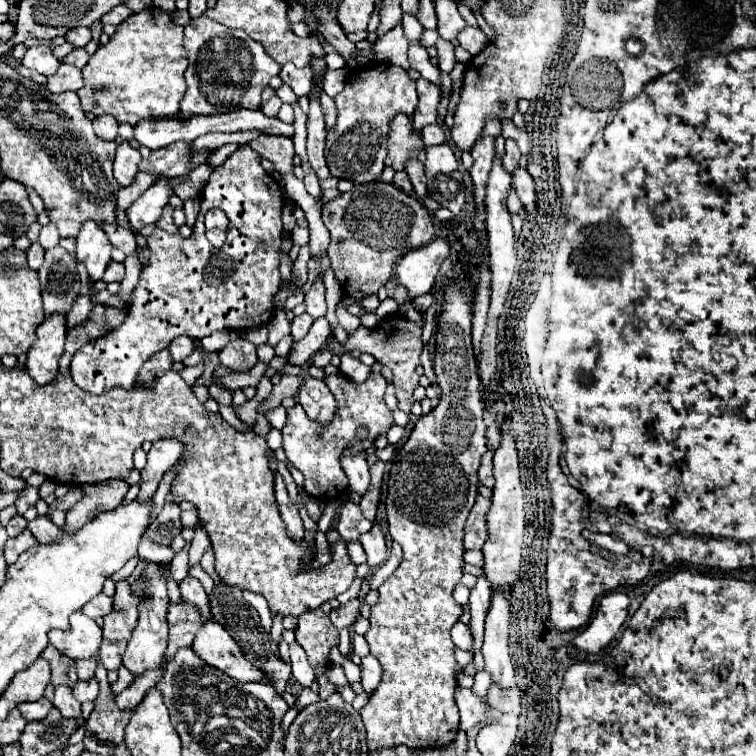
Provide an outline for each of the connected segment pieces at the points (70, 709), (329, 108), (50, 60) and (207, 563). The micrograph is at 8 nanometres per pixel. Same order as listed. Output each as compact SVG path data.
M56 685L54 691L56 691L54 693L54 701L52 701L54 707L58 707L64 717L74 717L74 719L78 719L80 725L84 725L84 719L82 719L82 713L80 713L80 701L74 699L72 687Z
M324 91L320 93L320 107L322 107L324 119L326 119L326 127L330 129L336 123L336 105L334 105L334 99L328 97Z
M38 45L38 47L30 47L22 59L22 65L28 67L28 69L34 69L38 71L40 75L54 75L60 61L52 55L52 49L46 47L46 45Z
M208 549L202 556L202 559L200 561L202 568L204 569L205 572L207 572L212 579L215 581L215 584L220 581L219 577L215 574L215 569L214 569L214 553L212 549Z

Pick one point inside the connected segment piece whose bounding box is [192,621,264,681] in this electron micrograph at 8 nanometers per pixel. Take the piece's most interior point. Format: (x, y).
(212, 644)

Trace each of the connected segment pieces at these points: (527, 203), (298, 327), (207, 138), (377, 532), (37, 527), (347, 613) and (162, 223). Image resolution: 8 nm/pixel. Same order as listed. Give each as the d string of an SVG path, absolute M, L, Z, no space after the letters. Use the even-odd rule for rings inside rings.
M518 165L512 175L514 175L514 189L516 189L524 209L532 211L532 199L534 199L534 193L536 193L536 185L534 185L532 175L522 165Z
M304 313L304 315L300 315L300 317L294 317L294 321L292 321L292 337L298 341L298 339L302 339L306 333L308 333L308 329L310 329L310 325L314 323L314 319L308 315L308 313Z
M246 131L246 133L208 133L204 137L198 137L196 141L190 143L192 151L200 151L200 149L218 149L224 143L248 143L254 137L258 137L261 133L259 131Z
M374 525L368 533L364 533L360 537L360 543L368 555L368 567L374 569L378 565L382 565L388 559L388 547L384 541L384 533L378 525Z
M36 517L28 521L28 531L38 539L38 543L48 543L48 539L56 539L58 527L50 521L50 517Z
M354 599L354 601L342 605L340 609L332 609L332 615L330 617L332 617L332 625L338 631L342 631L342 629L352 627L354 621L358 619L358 615L360 615L360 601Z
M168 205L168 207L164 207L164 211L162 211L162 217L158 219L158 223L156 223L156 227L158 229L162 229L162 231L168 231L168 233L178 233L178 227L174 225L174 221L172 221L172 207Z

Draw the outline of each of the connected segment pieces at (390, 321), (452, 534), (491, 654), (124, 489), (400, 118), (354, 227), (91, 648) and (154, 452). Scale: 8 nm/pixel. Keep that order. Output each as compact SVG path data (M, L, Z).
M394 313L386 317L380 327L370 329L370 327L360 327L356 333L348 335L348 341L344 345L346 349L360 349L362 353L370 353L378 359L378 363L384 363L392 369L394 373L394 387L396 387L396 397L400 401L400 409L404 413L410 413L410 407L414 403L412 391L418 387L418 365L420 365L420 353L422 353L422 325L410 321L402 313Z
M450 281L448 285L444 285L444 301L442 301L442 311L440 311L440 317L438 317L438 329L436 329L436 353L434 353L434 373L438 377L438 385L442 387L442 397L438 401L438 405L424 417L418 419L416 427L412 429L408 441L404 443L404 447L398 451L396 459L392 461L392 469L390 469L390 479L388 479L388 497L386 497L386 509L388 509L388 531L392 535L392 539L396 543L402 545L404 549L404 559L400 563L400 567L380 585L378 593L380 593L380 601L372 607L372 615L370 615L370 629L368 633L364 635L368 645L370 645L370 653L380 661L382 669L384 669L384 675L382 675L382 681L378 685L378 689L370 695L370 701L360 709L360 715L362 715L362 721L364 721L364 727L366 727L366 735L368 735L368 749L370 751L378 751L378 749L386 749L386 747L396 747L396 745L408 745L412 749L422 749L422 747L446 747L448 743L452 743L456 739L456 733L458 733L458 721L460 721L460 715L458 715L458 707L456 707L456 699L454 699L454 693L456 693L456 687L458 687L458 681L456 681L456 655L454 655L454 649L456 645L452 643L450 639L450 629L454 623L458 623L460 615L462 615L462 607L452 599L452 589L460 583L460 577L462 577L462 555L464 555L464 547L462 547L462 529L464 529L464 523L466 523L466 517L474 505L474 499L476 499L476 489L478 489L478 479L476 479L476 471L480 467L480 459L482 455L488 451L486 447L486 423L484 423L484 401L482 401L482 395L480 395L480 379L478 379L478 367L476 367L476 355L474 355L474 347L472 347L472 325L470 325L470 319L472 319L472 305L468 303L466 295L462 293L462 285L460 283L454 283Z
M496 589L492 593L492 605L486 615L484 629L484 669L492 673L492 681L500 687L514 685L514 667L508 653L508 627L510 627L510 603L508 591Z
M112 479L98 485L80 485L84 495L74 507L68 509L64 529L76 531L82 527L82 523L96 517L100 511L110 511L112 507L118 507L128 493L128 487L130 485L120 479Z
M396 115L390 123L390 133L388 133L386 167L392 167L394 171L402 171L408 159L418 157L420 149L424 149L424 143L420 135L410 129L408 115Z
M384 181L354 185L352 191L338 195L336 199L332 199L328 205L322 207L322 219L332 237L330 247L328 247L332 269L336 273L338 283L344 289L344 295L354 301L362 301L364 297L378 293L378 289L384 287L386 281L390 279L394 263L404 253L426 245L434 237L430 211L422 207L422 203L414 195L406 195L400 189L396 189L392 183L384 183Z
M82 611L70 615L70 631L50 631L50 643L70 659L96 657L102 643L102 629Z
M172 437L158 439L152 443L152 449L148 451L148 463L140 479L140 499L150 499L156 493L162 475L180 459L182 451L184 443Z

